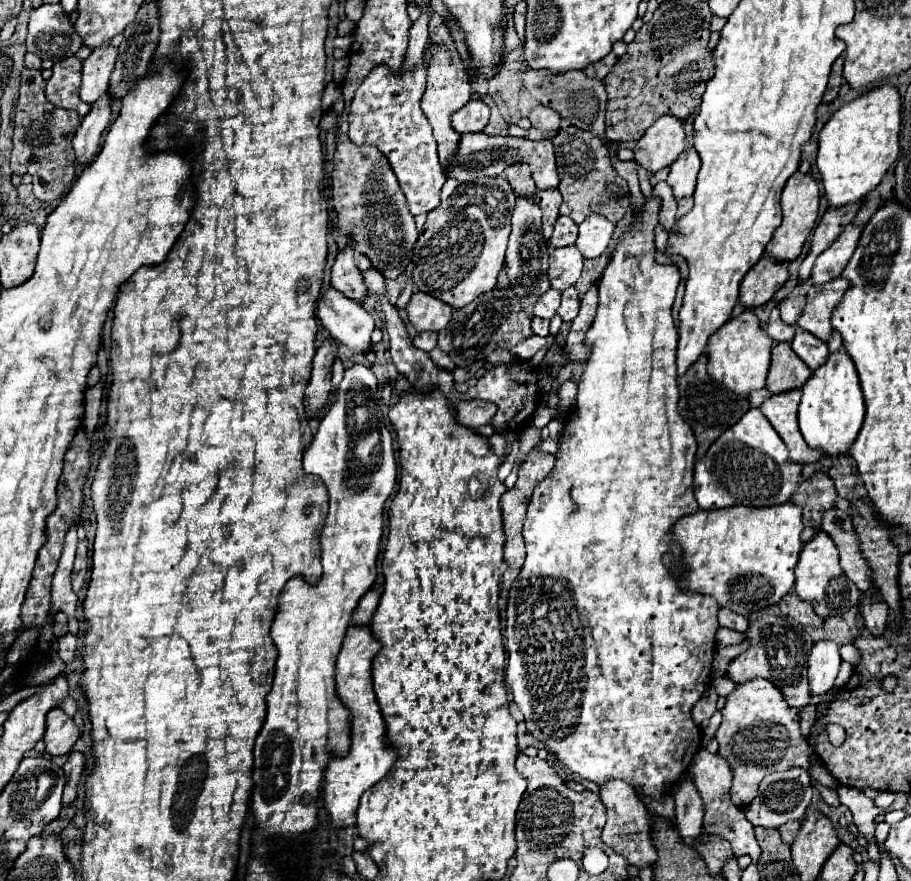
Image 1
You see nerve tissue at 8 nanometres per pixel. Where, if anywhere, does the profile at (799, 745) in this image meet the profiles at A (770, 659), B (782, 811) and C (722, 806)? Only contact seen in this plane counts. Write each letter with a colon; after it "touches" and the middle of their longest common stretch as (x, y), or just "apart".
A: touches (775, 687)
B: touches (772, 773)
C: touches (731, 782)

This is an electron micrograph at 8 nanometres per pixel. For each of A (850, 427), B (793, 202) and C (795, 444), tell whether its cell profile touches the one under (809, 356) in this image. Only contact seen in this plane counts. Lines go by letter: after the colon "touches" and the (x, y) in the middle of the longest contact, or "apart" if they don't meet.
A: touches (822, 363)
B: apart
C: apart

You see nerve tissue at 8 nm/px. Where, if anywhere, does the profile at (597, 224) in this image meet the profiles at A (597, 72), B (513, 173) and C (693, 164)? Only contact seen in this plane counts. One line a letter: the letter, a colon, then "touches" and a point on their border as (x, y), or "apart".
A: apart
B: apart
C: apart

